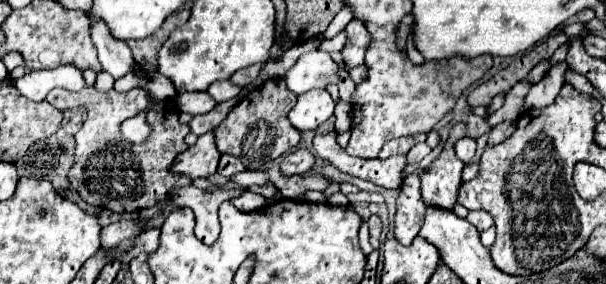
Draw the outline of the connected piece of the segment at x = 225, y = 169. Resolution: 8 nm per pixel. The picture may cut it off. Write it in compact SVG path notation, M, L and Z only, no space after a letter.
M224 154L224 156L220 158L220 164L218 164L218 174L222 174L224 178L230 178L232 174L242 172L242 170L244 170L244 164L242 164L236 156Z

